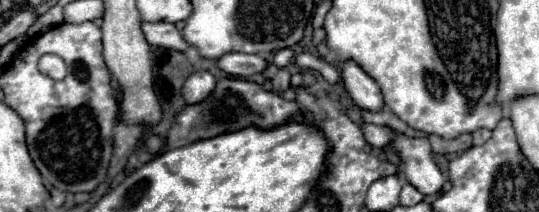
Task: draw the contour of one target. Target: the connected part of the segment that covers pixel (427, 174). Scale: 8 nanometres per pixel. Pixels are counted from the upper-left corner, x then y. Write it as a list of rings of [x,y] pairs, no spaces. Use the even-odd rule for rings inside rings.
[[[394,132],[394,140],[390,144],[404,163],[404,178],[416,190],[420,190],[426,196],[442,188],[444,176],[432,160],[432,148],[426,136],[410,138],[402,132]]]

